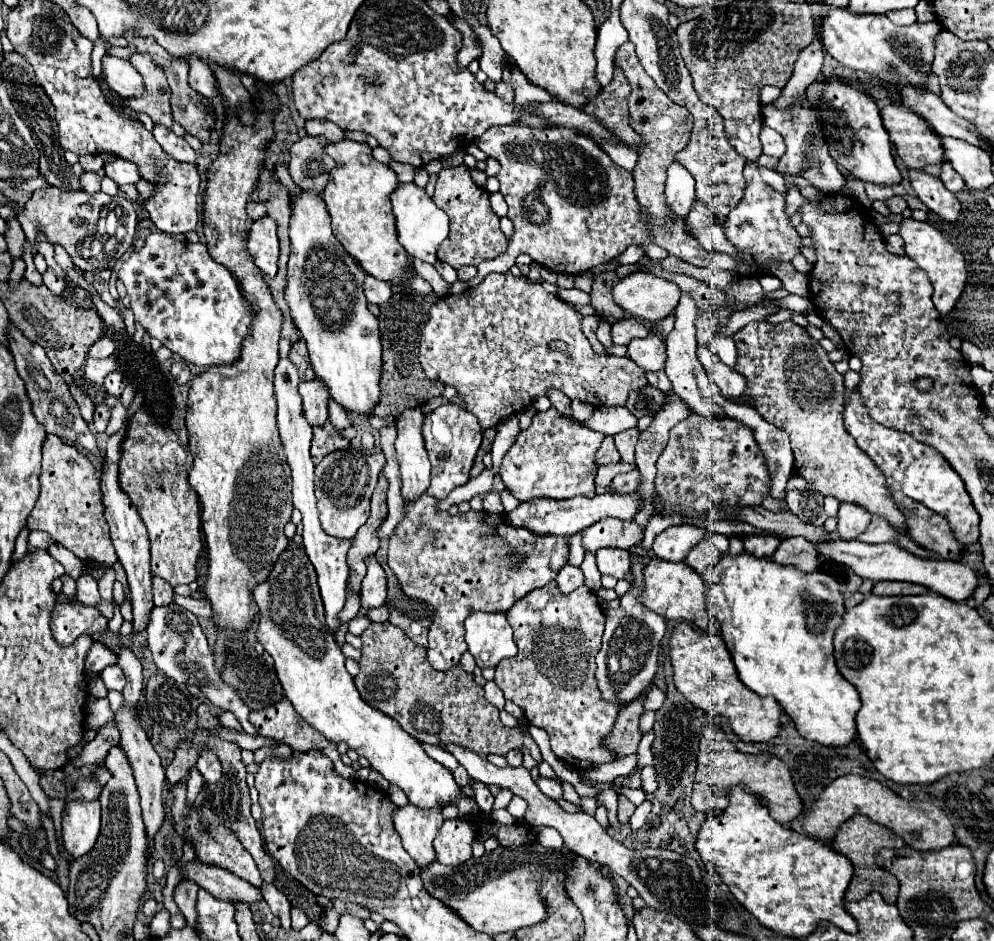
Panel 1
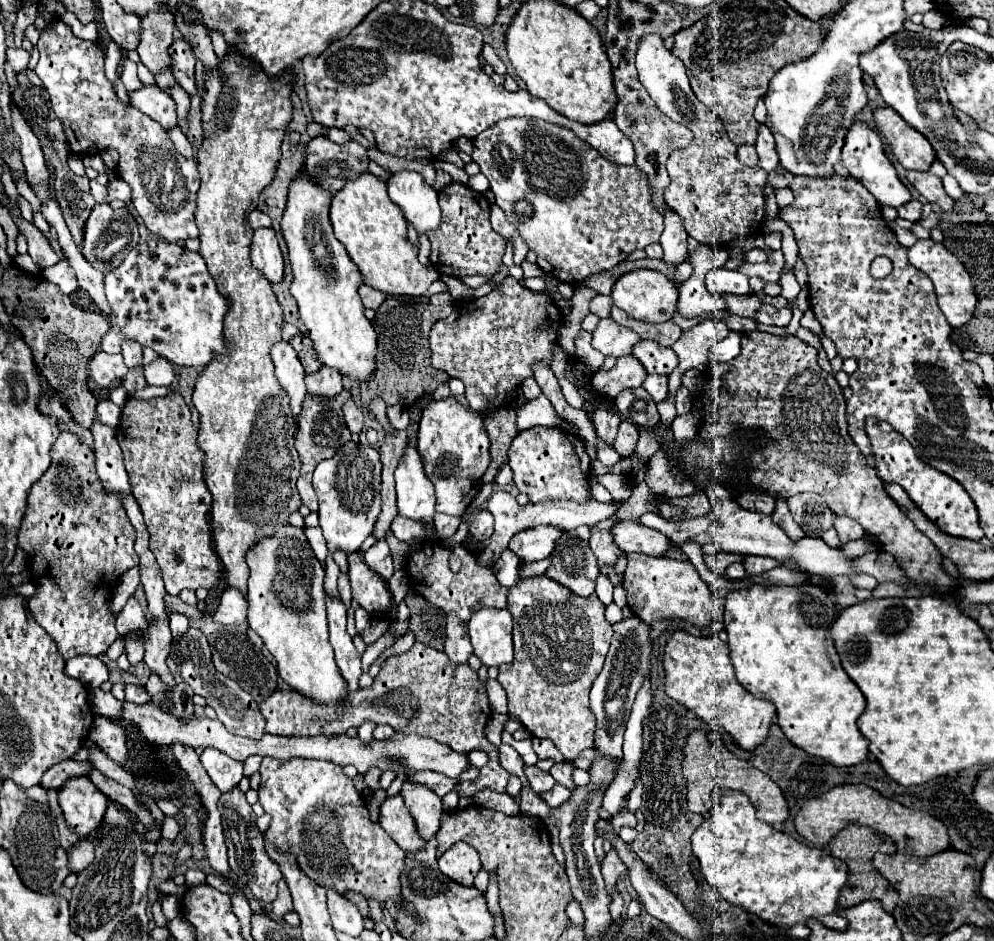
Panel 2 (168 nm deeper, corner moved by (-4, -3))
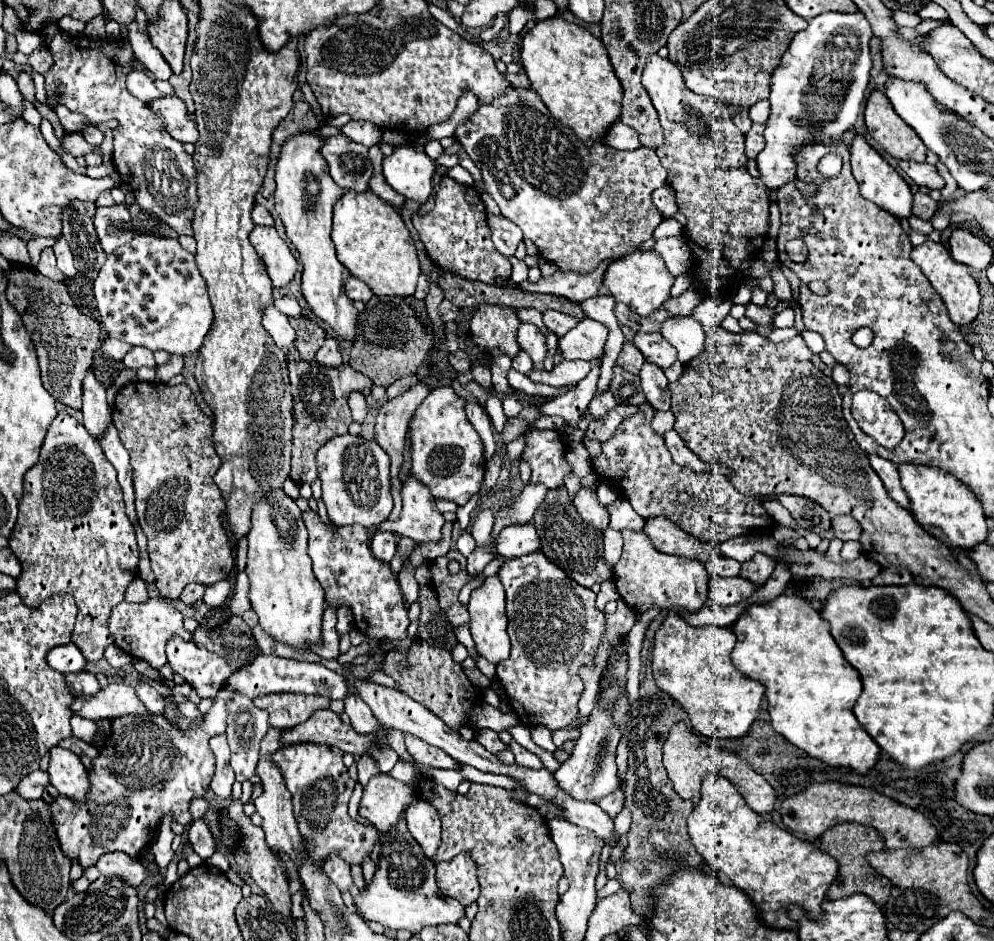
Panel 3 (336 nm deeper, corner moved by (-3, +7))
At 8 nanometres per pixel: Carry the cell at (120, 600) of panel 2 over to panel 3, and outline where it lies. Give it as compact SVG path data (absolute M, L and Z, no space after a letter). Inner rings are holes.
M135 578L129 588L127 588L127 594L125 594L125 600L129 602L145 602L149 596L147 596L147 584L141 580L141 578Z

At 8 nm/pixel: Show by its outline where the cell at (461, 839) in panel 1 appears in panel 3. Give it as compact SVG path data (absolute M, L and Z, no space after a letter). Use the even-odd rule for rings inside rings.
M457 856L451 862L437 862L437 886L443 896L459 900L463 906L479 898L479 882L471 856Z

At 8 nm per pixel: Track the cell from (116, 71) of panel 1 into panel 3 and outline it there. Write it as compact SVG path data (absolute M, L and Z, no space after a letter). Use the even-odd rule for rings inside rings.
M165 96L151 104L151 110L163 120L165 130L179 142L195 144L199 140L199 132L195 122L189 118L183 100L177 96Z

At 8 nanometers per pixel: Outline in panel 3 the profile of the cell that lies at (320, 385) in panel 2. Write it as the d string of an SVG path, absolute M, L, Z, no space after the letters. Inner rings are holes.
M327 338L323 342L323 346L319 348L315 360L319 364L325 364L325 366L339 366L341 364L341 352L339 352L339 344L335 338Z

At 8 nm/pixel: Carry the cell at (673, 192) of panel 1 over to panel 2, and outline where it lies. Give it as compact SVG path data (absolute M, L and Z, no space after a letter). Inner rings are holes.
M668 208L664 214L664 232L660 236L660 244L664 248L662 260L676 266L686 260L686 238L688 234L684 228L684 220L676 210Z

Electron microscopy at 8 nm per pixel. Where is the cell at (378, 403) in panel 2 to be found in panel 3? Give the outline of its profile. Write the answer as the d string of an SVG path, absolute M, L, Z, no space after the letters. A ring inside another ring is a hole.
M297 350L287 354L289 364L289 380L291 380L291 396L293 396L293 448L291 448L291 480L297 484L311 484L317 478L317 450L329 442L331 438L345 434L349 426L349 406L347 396L351 392L371 388L373 382L353 370L349 364L341 364L337 368L317 364L315 360L307 362L299 356Z

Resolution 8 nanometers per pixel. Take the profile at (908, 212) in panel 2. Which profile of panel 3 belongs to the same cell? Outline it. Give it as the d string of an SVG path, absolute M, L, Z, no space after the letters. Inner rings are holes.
M917 192L915 196L913 196L913 214L915 216L921 216L921 218L931 218L933 214L935 214L935 210L937 210L937 206L935 206L935 202L931 200L931 198L927 198L927 194L925 192Z

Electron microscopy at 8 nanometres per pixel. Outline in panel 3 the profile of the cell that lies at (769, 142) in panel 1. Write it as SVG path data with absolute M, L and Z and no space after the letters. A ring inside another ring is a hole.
M753 124L751 130L747 132L747 136L745 136L747 138L747 142L745 142L747 158L755 158L763 150L763 144L765 144L763 130L765 130L765 124Z

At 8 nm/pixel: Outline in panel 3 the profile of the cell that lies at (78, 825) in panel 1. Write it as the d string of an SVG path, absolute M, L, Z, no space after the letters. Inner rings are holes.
M61 746L51 748L47 772L49 772L49 782L57 788L61 796L73 800L85 800L89 792L89 774L77 754Z

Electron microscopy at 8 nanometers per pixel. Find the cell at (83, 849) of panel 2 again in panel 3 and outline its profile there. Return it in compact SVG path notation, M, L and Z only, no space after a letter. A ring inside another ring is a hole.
M121 852L101 856L97 868L103 876L119 878L127 886L135 886L135 888L147 878L147 872L145 872L143 864L139 860L131 860L129 856L123 856Z

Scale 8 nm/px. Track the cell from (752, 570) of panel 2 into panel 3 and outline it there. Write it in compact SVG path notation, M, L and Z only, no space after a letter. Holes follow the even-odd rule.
M755 554L751 560L741 564L739 576L753 582L755 586L763 586L769 580L769 576L773 574L773 570L775 570L775 562L769 556Z

